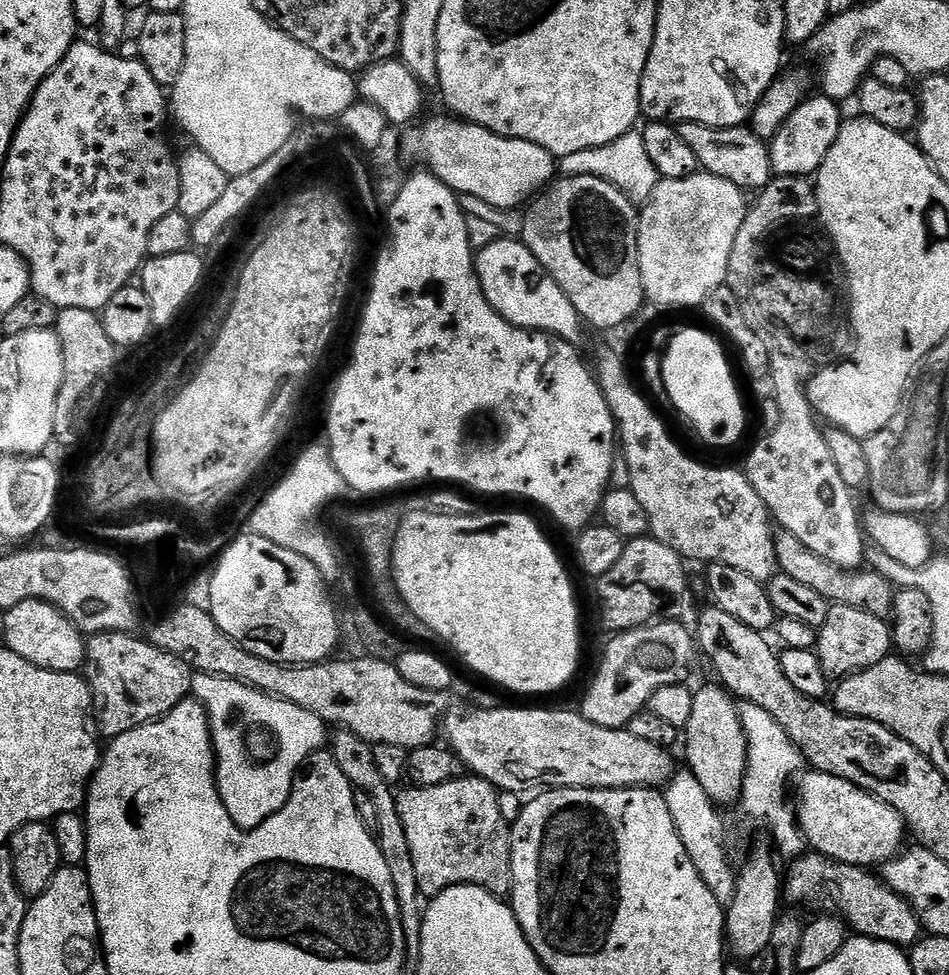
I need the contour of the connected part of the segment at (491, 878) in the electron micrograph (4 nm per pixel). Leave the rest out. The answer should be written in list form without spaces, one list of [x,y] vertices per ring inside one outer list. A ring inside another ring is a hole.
[[[461,774],[456,780],[450,782],[442,782],[438,786],[426,786],[425,788],[414,788],[411,786],[405,787],[405,792],[402,791],[397,795],[396,805],[398,806],[398,818],[402,818],[402,826],[406,829],[406,842],[410,844],[410,858],[414,860],[414,874],[418,876],[418,886],[420,887],[420,895],[424,898],[431,898],[442,894],[448,888],[454,886],[462,886],[463,884],[473,884],[479,888],[485,888],[492,896],[508,898],[514,892],[514,860],[511,855],[503,856],[496,849],[496,839],[500,836],[500,827],[502,821],[500,818],[500,792],[490,782],[486,782],[481,776],[471,774]]]

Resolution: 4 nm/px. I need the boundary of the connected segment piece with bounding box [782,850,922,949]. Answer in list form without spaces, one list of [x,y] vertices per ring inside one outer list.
[[[811,850],[805,851],[803,855],[793,859],[789,864],[792,865],[789,866],[788,872],[786,868],[786,875],[782,880],[782,896],[787,903],[789,900],[792,904],[805,904],[806,907],[813,908],[813,913],[835,916],[843,920],[855,935],[890,942],[898,945],[899,948],[907,949],[921,939],[920,919],[917,918],[915,910],[897,892],[887,888],[883,879],[869,869],[838,862],[834,858],[826,858],[822,853]]]

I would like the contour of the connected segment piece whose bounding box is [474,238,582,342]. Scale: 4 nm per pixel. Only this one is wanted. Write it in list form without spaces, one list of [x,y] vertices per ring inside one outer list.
[[[496,238],[493,244],[475,253],[476,273],[490,306],[515,328],[527,328],[533,332],[546,332],[561,336],[571,342],[578,341],[582,321],[578,310],[566,298],[566,294],[554,282],[554,278],[534,258],[534,254],[520,238]]]

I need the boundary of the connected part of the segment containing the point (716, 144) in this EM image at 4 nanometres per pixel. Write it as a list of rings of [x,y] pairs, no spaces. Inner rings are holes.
[[[681,124],[679,129],[682,139],[690,145],[690,150],[694,150],[694,158],[698,158],[701,169],[710,175],[726,178],[726,182],[734,182],[734,186],[742,190],[762,189],[773,179],[769,145],[759,140],[751,127],[711,128],[705,124]]]

